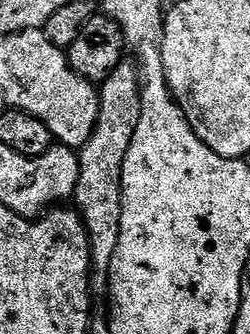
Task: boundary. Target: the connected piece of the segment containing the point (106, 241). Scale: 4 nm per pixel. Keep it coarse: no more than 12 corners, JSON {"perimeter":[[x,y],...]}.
{"perimeter":[[124,62],[98,93],[72,200],[92,284],[108,284],[120,242],[122,171],[142,94]]}

